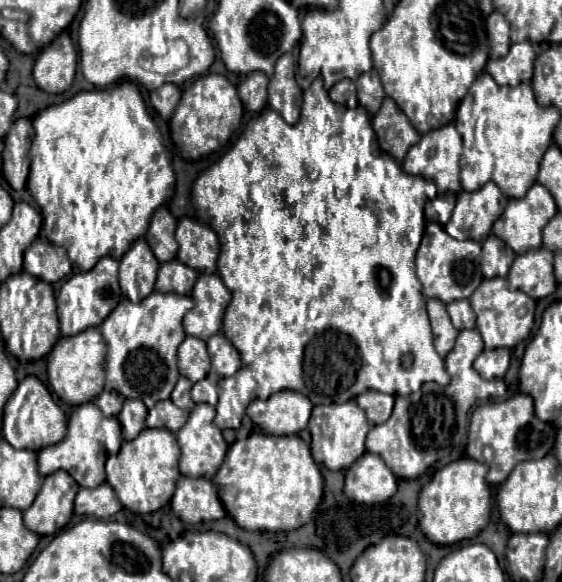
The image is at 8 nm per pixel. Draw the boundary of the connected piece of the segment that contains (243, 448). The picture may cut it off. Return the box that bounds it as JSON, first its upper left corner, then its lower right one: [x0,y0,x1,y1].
[212,433,324,531]

